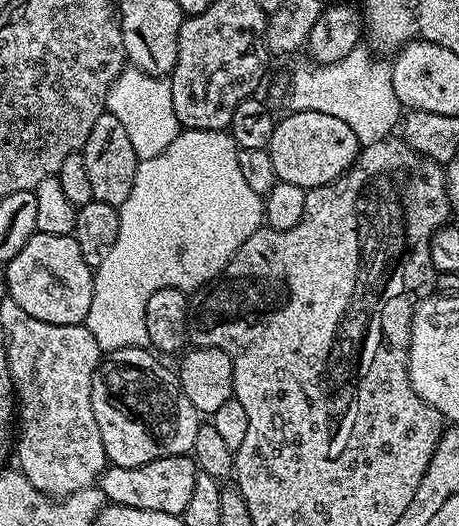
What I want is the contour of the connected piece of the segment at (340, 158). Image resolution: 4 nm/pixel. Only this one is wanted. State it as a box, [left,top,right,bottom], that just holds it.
[268,111,360,190]

